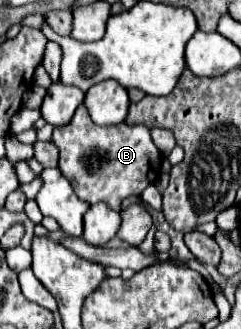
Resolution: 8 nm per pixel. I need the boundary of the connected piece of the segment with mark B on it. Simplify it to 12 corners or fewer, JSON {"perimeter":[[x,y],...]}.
{"perimeter":[[84,105],[54,129],[58,169],[120,211],[160,173],[148,127],[100,127]]}

